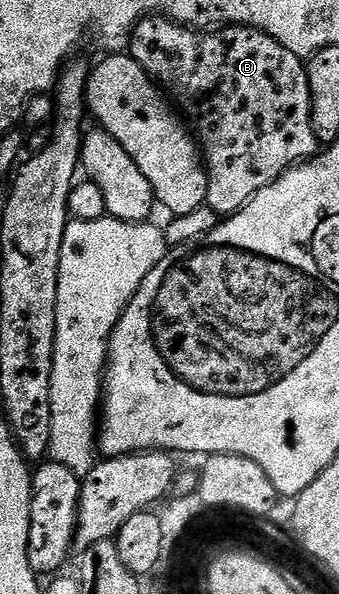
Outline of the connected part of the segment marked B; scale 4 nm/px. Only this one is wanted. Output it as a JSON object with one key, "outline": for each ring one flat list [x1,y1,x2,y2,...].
{"outline":[[150,16,142,19,141,22,138,23,138,26,131,36,129,45,130,44,130,48,127,48,128,53,146,70,149,77,152,78,158,86,168,91,172,101,179,107,180,113,187,119,188,125,195,131,195,138,199,143,199,149,203,155,205,168,209,171,209,183,207,184,205,205,210,206,217,215,232,216,240,213,242,208,248,204,253,197,263,192,263,190,270,186,275,180,279,180,287,171,292,170,294,166,312,159,314,155,318,153,319,143,313,131,311,84,309,83,308,65,306,65,302,58,295,56,295,52,287,52,287,48,283,48,283,44,279,44,279,40,275,40,271,36,267,36,258,30,252,30,249,26,227,26,214,29,212,32,202,32,196,28,183,26,180,22,174,22,171,18]]}

